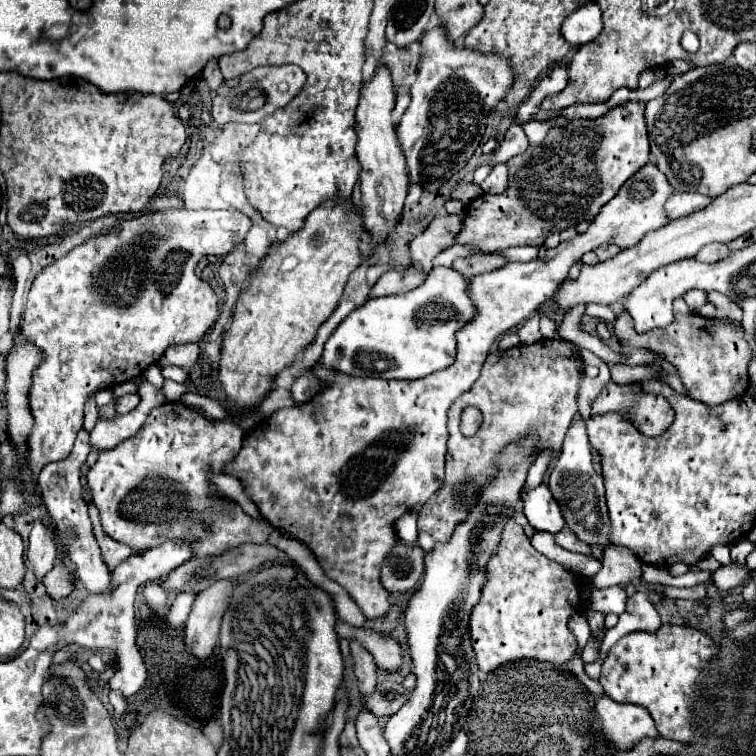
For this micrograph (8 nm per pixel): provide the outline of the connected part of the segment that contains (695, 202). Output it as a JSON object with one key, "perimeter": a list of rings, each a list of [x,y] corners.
{"perimeter":[[[677,192],[675,196],[671,196],[671,200],[667,200],[665,210],[667,210],[669,220],[677,220],[679,216],[689,216],[691,212],[697,212],[711,202],[713,202],[711,196],[703,196],[703,194],[697,194],[697,192],[695,194]]]}

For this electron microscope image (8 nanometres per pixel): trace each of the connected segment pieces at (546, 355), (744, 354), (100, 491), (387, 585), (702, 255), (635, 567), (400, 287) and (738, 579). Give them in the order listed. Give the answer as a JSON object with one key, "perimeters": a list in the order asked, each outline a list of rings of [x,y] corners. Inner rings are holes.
{"perimeters":[[[[541,340],[531,346],[517,346],[505,352],[495,352],[487,356],[481,378],[475,382],[471,392],[465,392],[449,408],[449,452],[445,480],[439,492],[425,502],[417,518],[417,544],[431,552],[431,544],[447,540],[455,530],[455,524],[467,516],[467,508],[475,504],[475,494],[483,482],[495,472],[493,460],[509,442],[521,434],[535,430],[541,438],[541,452],[545,448],[555,448],[559,454],[563,436],[577,414],[577,390],[583,378],[583,360],[575,348],[557,340]],[[467,406],[475,406],[483,414],[483,422],[475,436],[463,436],[459,430],[461,412]]],[[[683,298],[674,301],[673,315],[674,320],[667,328],[637,334],[631,316],[627,316],[627,312],[621,312],[615,322],[615,336],[621,344],[621,354],[629,356],[637,348],[647,348],[661,354],[669,364],[675,366],[687,394],[709,406],[727,402],[735,396],[743,396],[749,386],[747,366],[751,358],[743,330],[737,330],[731,322],[709,320],[691,312]]],[[[177,402],[153,408],[141,430],[113,450],[101,452],[87,474],[105,534],[121,544],[145,550],[179,536],[187,520],[203,520],[211,528],[211,536],[195,544],[199,558],[219,556],[245,542],[267,542],[271,532],[267,520],[257,522],[239,504],[211,496],[215,488],[211,488],[207,470],[213,468],[219,474],[219,468],[239,452],[241,440],[243,430],[239,426],[213,422]]],[[[397,542],[381,564],[381,586],[389,592],[415,590],[423,576],[423,556],[417,544]]],[[[707,244],[705,248],[699,250],[699,254],[695,258],[703,260],[703,262],[717,262],[717,260],[723,260],[727,254],[729,254],[727,244]]],[[[611,546],[605,550],[603,568],[597,572],[597,576],[591,578],[591,584],[597,588],[605,588],[611,584],[627,582],[631,588],[633,580],[639,580],[641,576],[641,560],[623,546]]],[[[411,266],[411,268],[401,268],[401,270],[389,270],[385,272],[377,284],[371,290],[373,298],[387,296],[387,294],[403,294],[409,292],[417,286],[423,284],[427,278],[427,272],[421,270],[421,266]]],[[[737,564],[721,566],[719,570],[713,572],[713,582],[715,582],[717,590],[731,590],[731,588],[739,586],[741,582],[745,582],[747,578],[749,578],[747,566],[737,566]]]]}

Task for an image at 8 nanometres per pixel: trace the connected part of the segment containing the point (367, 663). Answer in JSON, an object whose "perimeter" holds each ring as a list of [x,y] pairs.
{"perimeter":[[[351,640],[351,658],[353,658],[353,672],[357,676],[359,692],[367,696],[367,692],[373,692],[377,684],[377,666],[373,662],[373,656],[357,642]]]}

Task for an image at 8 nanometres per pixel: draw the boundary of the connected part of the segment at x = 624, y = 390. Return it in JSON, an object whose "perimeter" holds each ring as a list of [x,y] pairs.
{"perimeter":[[[609,382],[601,394],[593,400],[591,414],[605,414],[605,412],[617,412],[621,416],[627,416],[627,420],[639,428],[645,436],[661,436],[667,426],[661,426],[661,422],[645,422],[645,396],[641,392],[641,384],[625,384],[619,386],[615,382]]]}

